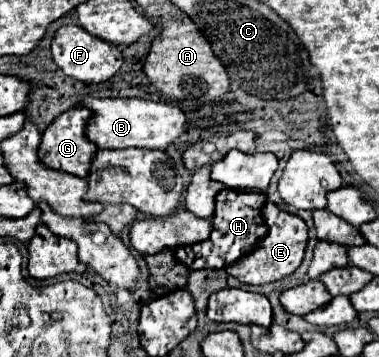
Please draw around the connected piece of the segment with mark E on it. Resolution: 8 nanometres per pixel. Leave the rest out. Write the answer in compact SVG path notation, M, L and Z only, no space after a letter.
M273 202L265 204L263 218L269 228L269 234L259 242L259 246L251 254L243 256L241 260L225 268L229 270L231 276L241 280L243 284L269 284L269 282L281 280L291 272L295 272L303 260L303 252L307 244L307 224L299 216L279 210L279 206L275 206Z

